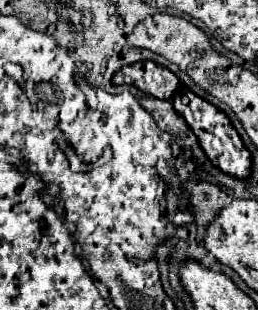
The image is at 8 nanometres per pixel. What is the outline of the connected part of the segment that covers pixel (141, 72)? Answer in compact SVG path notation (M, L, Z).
M139 61L133 65L121 67L113 75L113 85L135 85L143 93L149 93L157 99L171 99L179 87L179 79L165 67L153 61Z

